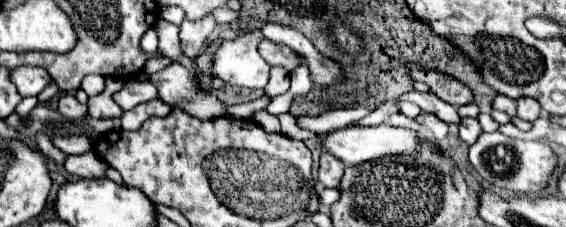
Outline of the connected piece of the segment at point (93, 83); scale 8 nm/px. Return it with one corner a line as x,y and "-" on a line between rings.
89,74
82,80
82,88
86,90
88,96
95,96
104,91
104,77
98,74

